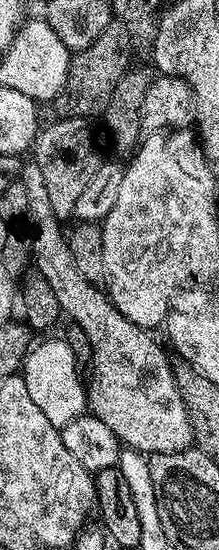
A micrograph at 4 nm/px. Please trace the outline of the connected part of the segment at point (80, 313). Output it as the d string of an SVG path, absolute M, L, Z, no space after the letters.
M32 163L26 164L19 178L23 187L27 187L27 211L24 220L29 221L29 229L33 232L33 266L38 275L55 291L55 299L59 299L59 307L66 318L70 317L81 328L85 341L89 344L89 353L93 356L93 370L87 373L87 409L94 417L103 419L111 431L115 431L117 440L122 446L137 449L146 455L154 453L178 453L194 444L191 423L187 415L187 407L183 403L183 395L179 395L179 387L173 374L174 362L165 355L166 346L153 338L150 330L131 323L131 319L123 316L109 301L109 294L100 284L91 282L79 267L75 267L75 258L71 256L69 238L63 232L62 222L51 207L51 199L47 196L47 186L43 183L43 171Z

